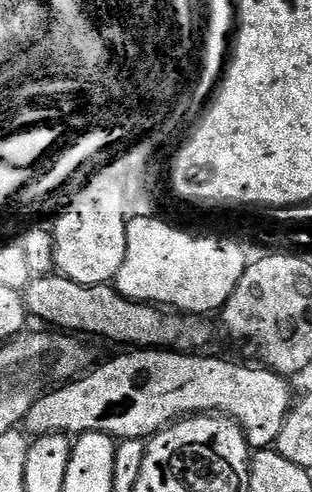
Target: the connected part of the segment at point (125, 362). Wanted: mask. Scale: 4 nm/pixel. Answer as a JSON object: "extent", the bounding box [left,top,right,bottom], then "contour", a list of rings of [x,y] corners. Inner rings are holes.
{"extent":[24,348,292,450],"contour":[[[134,348],[129,352],[122,352],[119,358],[114,358],[111,362],[106,362],[103,366],[95,365],[89,372],[67,381],[59,390],[50,390],[47,394],[39,393],[34,399],[32,408],[28,411],[24,419],[24,430],[27,435],[37,436],[39,434],[64,434],[67,436],[77,436],[87,434],[88,432],[100,432],[109,434],[115,440],[125,440],[127,438],[141,438],[149,440],[158,433],[159,430],[166,429],[172,422],[178,421],[179,418],[187,416],[225,416],[230,418],[238,427],[241,428],[242,434],[246,437],[246,443],[254,450],[265,450],[273,447],[280,436],[280,428],[284,420],[290,414],[292,397],[290,398],[290,386],[285,377],[281,374],[274,373],[269,368],[257,370],[254,366],[241,366],[238,362],[229,362],[226,358],[201,358],[198,352],[179,352],[173,348]]]}

